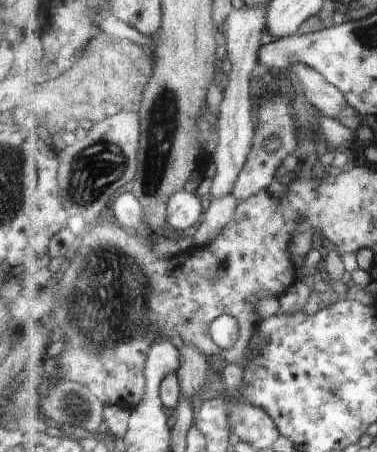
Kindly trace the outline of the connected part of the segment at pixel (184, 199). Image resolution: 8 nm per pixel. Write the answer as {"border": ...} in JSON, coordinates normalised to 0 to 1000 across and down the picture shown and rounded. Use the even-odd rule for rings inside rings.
{"border":[[[488,420],[456,434],[446,460],[446,491],[456,504],[475,511],[504,509],[531,496],[541,473],[541,447],[525,429]]]}

